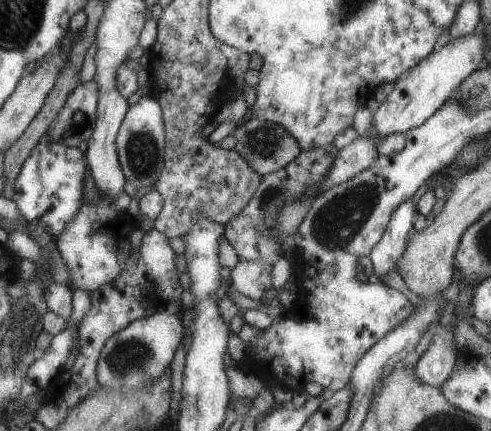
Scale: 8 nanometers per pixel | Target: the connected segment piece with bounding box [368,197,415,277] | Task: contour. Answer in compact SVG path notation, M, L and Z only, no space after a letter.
M411 197L403 200L391 212L381 239L371 248L368 256L377 277L396 269L395 264L406 248L407 232L413 227L414 210Z

